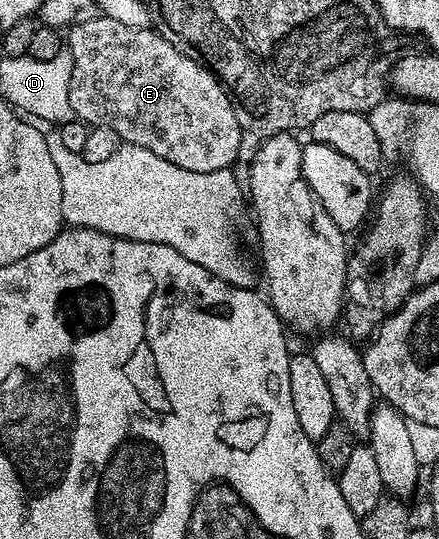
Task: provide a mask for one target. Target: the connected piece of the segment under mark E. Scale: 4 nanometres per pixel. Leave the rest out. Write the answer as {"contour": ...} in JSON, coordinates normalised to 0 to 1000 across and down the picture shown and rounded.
{"contour":[[[241,32],[205,35],[191,43],[178,39],[164,43],[162,59],[148,65],[148,91],[166,106],[166,135],[157,150],[157,195],[166,195],[171,219],[187,221],[207,236],[257,239],[257,247],[267,247],[280,265],[321,269],[321,276],[339,276],[339,284],[358,284],[358,291],[376,291],[376,299],[394,299],[394,306],[412,306],[412,314],[431,314],[444,321],[481,321],[494,314],[519,314],[528,308],[526,301],[544,288],[544,263],[558,256],[558,250],[535,215],[526,182],[519,180],[515,165],[501,158],[483,132],[472,130],[451,109],[437,106],[424,93],[401,85],[378,63],[360,65],[358,59],[344,58],[346,54],[335,50],[296,50],[271,35]]]}

